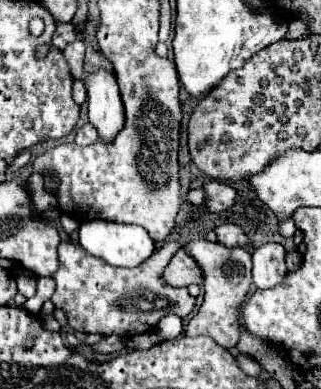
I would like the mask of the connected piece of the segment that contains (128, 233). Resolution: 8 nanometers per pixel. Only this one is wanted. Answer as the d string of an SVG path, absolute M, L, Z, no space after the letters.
M89 220L87 224L81 224L78 233L79 244L87 252L103 258L113 266L137 266L155 252L155 242L147 234L147 230L137 224L111 224L109 220Z

